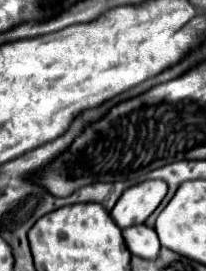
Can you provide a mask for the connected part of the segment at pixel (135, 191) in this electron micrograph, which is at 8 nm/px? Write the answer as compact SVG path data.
M149 179L137 183L123 191L119 201L115 203L111 217L117 221L121 229L145 223L145 219L159 207L163 197L167 195L167 183L159 179Z

